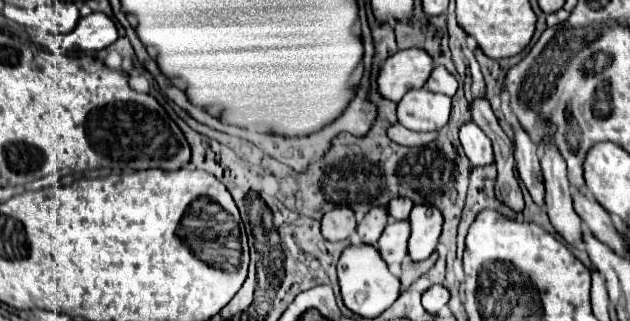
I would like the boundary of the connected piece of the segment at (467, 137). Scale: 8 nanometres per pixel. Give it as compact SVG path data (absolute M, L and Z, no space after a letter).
M468 121L460 127L460 141L466 151L466 157L472 161L474 167L482 167L494 161L492 143L474 121Z

